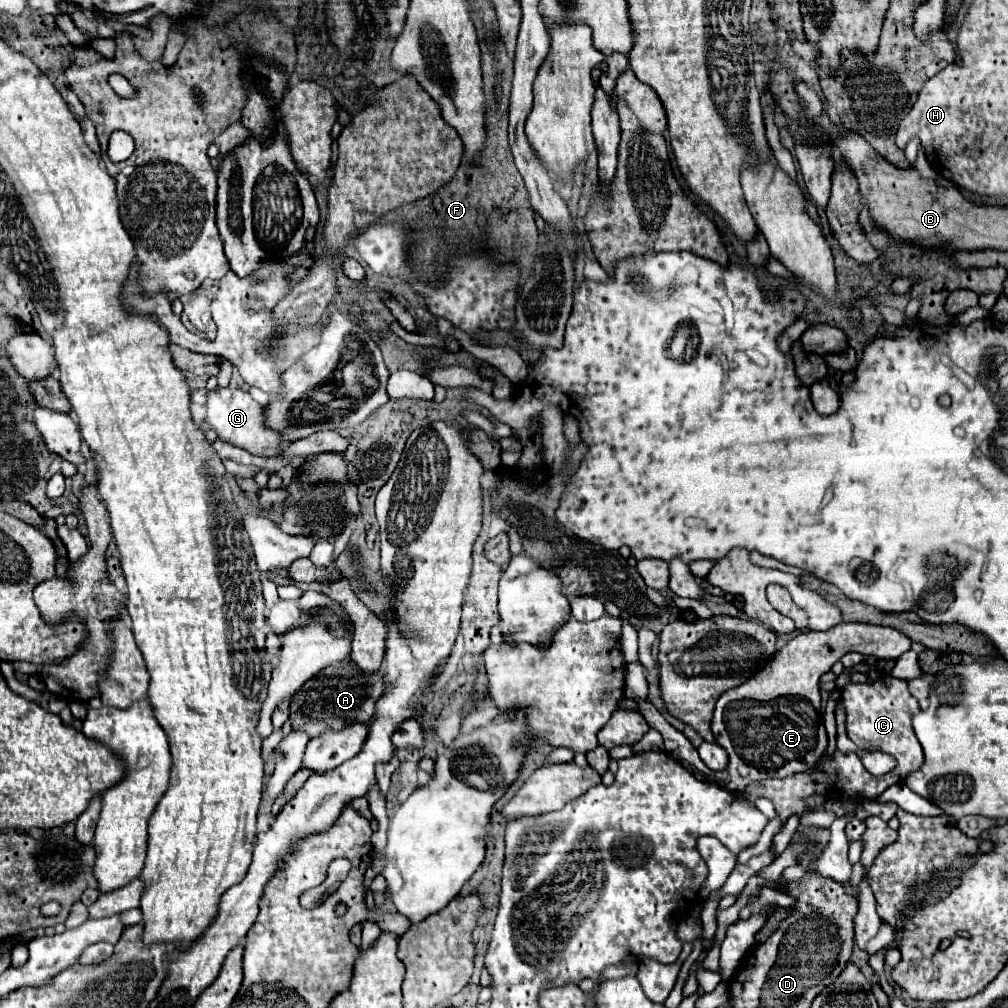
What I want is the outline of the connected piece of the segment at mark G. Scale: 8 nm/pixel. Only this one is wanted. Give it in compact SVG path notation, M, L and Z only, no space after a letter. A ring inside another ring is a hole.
M222 389L210 391L206 401L206 423L218 433L218 439L244 447L246 451L260 457L280 457L284 453L286 437L274 429L270 429L264 421L264 407L256 403L250 393L242 389Z

